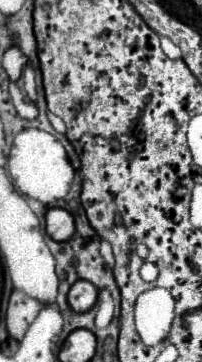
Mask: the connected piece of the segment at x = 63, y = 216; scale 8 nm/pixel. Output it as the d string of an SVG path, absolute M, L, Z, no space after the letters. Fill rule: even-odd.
M49 208L45 220L47 220L47 234L55 242L67 242L75 234L73 216L63 208Z

